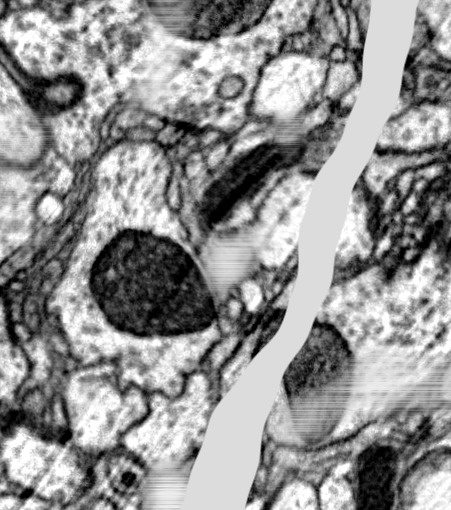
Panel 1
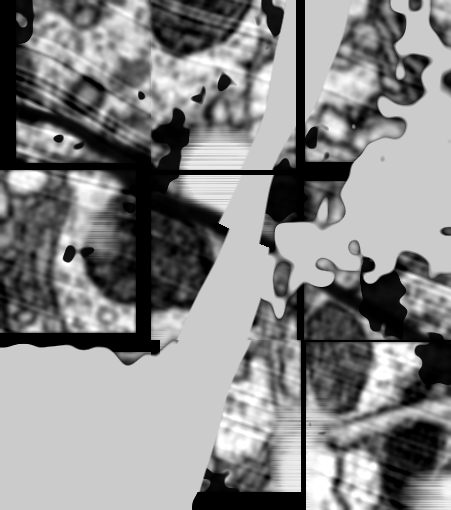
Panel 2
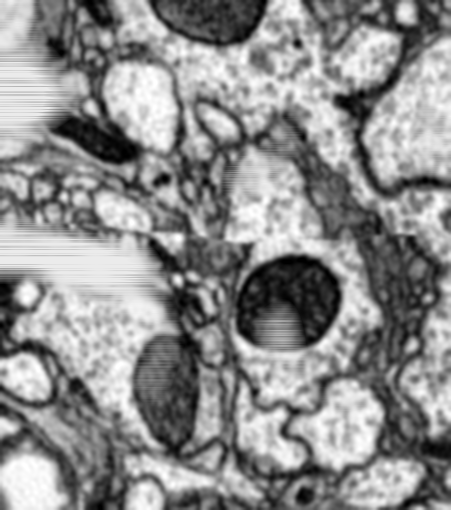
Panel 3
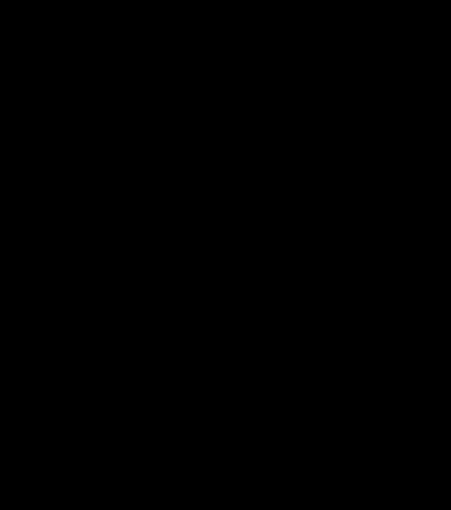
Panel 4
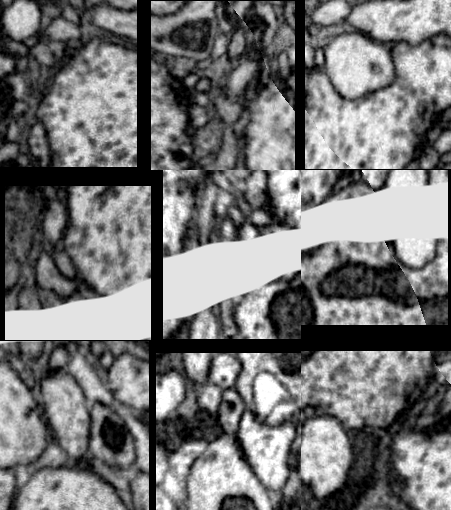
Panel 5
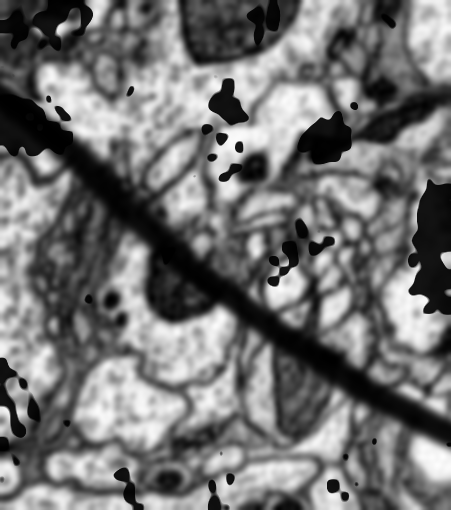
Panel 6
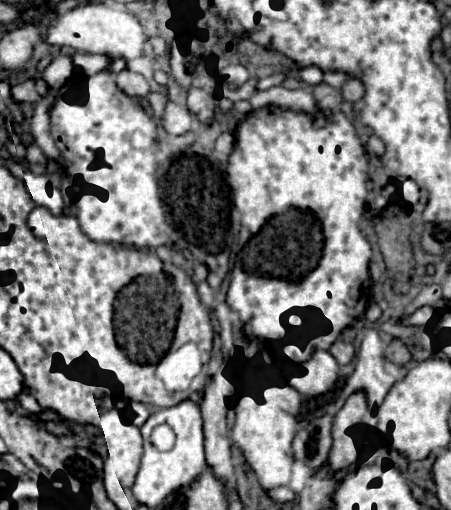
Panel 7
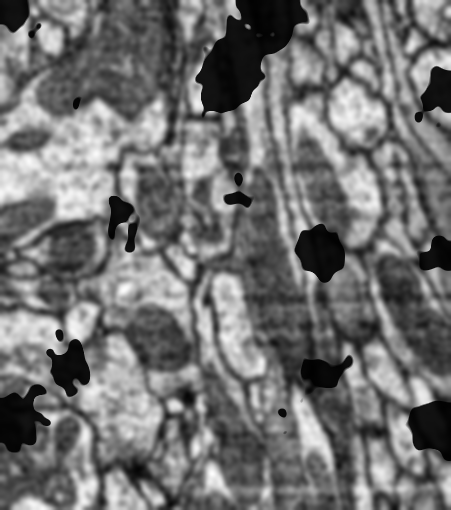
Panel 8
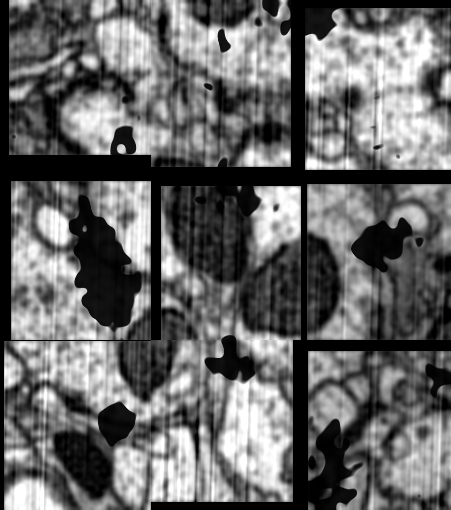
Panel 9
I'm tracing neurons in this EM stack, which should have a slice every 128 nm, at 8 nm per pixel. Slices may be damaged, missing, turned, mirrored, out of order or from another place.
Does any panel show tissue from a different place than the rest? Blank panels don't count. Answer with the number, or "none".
8

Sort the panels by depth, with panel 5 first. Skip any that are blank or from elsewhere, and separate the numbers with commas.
5, 7, 9, 2, 1, 3, 6

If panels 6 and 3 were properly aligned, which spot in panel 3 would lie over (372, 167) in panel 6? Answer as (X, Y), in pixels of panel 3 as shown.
(36, 153)

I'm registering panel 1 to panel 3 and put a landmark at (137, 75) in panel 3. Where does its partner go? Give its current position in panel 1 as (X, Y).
(287, 72)

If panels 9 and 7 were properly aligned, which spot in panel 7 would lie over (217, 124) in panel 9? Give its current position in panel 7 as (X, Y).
(221, 110)

